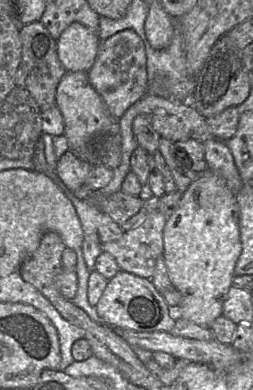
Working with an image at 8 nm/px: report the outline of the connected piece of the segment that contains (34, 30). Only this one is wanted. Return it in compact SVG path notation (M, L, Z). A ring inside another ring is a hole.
M40 21L21 25L19 34L22 55L20 67L16 73L16 85L25 88L35 99L41 111L45 111L55 104L58 84L68 71L59 60L57 40Z

